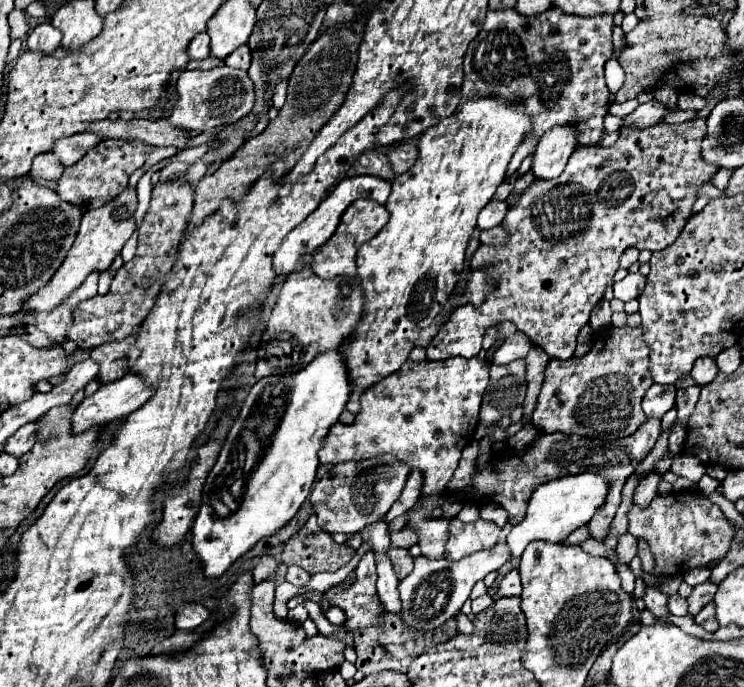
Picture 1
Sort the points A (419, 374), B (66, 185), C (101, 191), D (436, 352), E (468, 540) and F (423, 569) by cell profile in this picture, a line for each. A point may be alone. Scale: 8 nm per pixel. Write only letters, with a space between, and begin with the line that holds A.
A
B C
D
E
F

